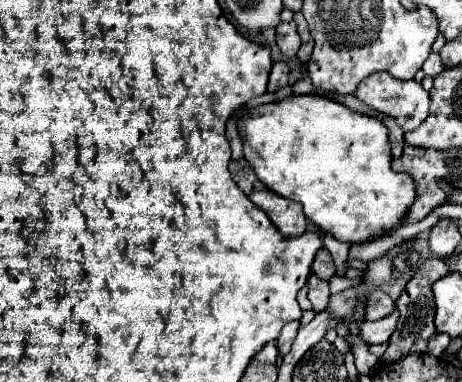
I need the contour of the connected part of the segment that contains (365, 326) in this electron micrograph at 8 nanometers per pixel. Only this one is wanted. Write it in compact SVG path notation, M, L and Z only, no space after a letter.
M393 308L393 314L389 314L389 318L381 318L381 320L375 320L375 322L363 320L361 322L361 338L367 340L369 344L387 342L391 338L391 334L395 332L397 318L399 318L399 310Z

